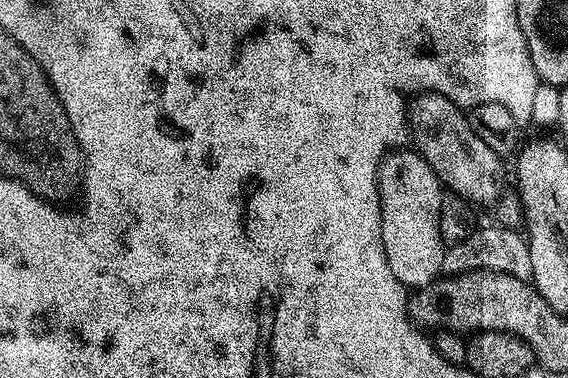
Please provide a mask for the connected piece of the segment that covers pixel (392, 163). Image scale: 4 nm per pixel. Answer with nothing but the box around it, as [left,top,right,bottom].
[379,152,445,288]

